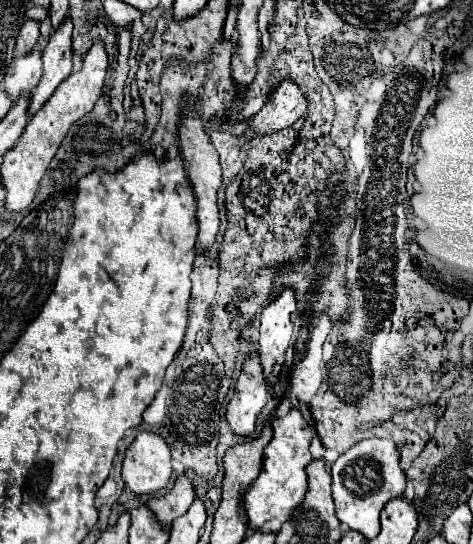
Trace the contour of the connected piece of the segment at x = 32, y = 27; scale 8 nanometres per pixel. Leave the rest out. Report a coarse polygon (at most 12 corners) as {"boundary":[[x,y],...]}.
{"boundary":[[26,20],[16,42],[16,54],[30,52],[40,36],[36,20]]}

